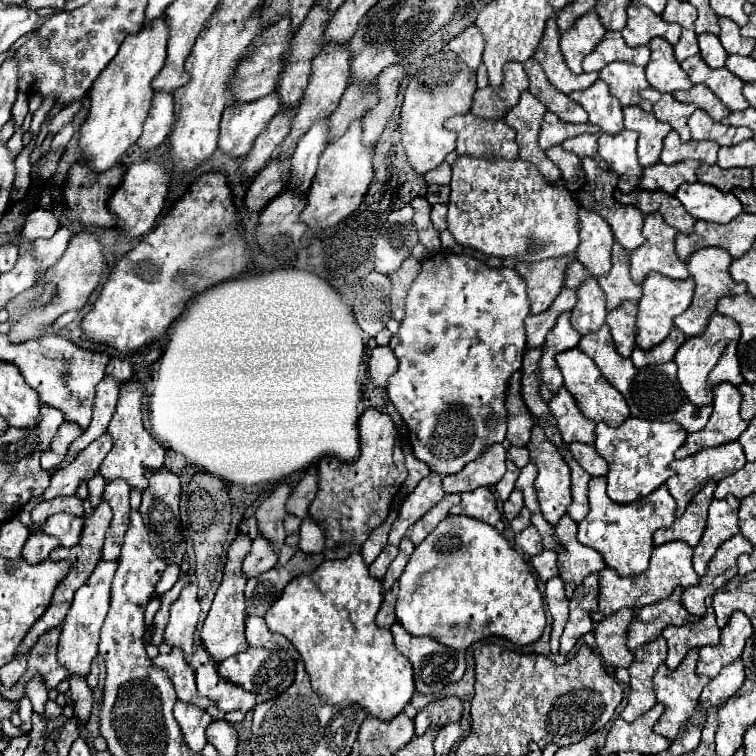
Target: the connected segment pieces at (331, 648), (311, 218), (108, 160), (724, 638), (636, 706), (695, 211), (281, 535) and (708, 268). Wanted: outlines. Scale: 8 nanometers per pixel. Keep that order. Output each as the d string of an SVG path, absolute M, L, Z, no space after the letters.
M351 554L345 560L325 560L325 564L309 576L297 576L291 580L283 596L277 598L271 610L265 614L265 622L271 632L285 636L297 648L311 678L311 686L325 704L335 706L349 700L365 708L367 714L377 720L393 720L405 708L405 704L411 702L415 684L411 662L397 652L391 632L375 624L375 614L381 602L383 584L369 574L361 554Z
M355 120L351 128L335 142L331 142L319 156L317 174L307 192L307 206L299 214L299 220L311 230L323 230L337 226L353 210L359 208L363 196L367 194L369 182L373 178L373 148L361 142L361 120Z
M155 20L151 28L143 26L139 36L127 36L123 48L117 52L115 60L103 70L103 76L95 80L89 92L89 114L79 130L79 148L85 162L95 172L105 172L113 168L125 150L137 142L143 132L143 120L151 110L153 88L151 80L159 74L165 62L169 28L163 20Z
M735 612L727 626L721 628L721 642L717 646L703 646L699 650L699 662L697 662L697 672L701 676L715 678L719 670L731 662L735 662L743 648L747 638L753 634L751 620L743 612Z
M663 636L647 644L641 652L635 652L635 660L629 666L631 694L625 710L621 712L621 718L625 722L633 722L643 712L655 706L657 698L653 690L653 674L665 662L665 656L667 656L667 644Z
M685 182L677 188L675 196L683 208L697 220L725 224L743 212L741 202L733 192L721 192L719 188L703 182Z
M279 486L255 512L257 528L263 538L267 538L273 544L273 550L279 552L285 544L285 530L283 530L283 518L285 518L285 504L291 494L289 486Z
M703 248L703 250L695 252L695 254L691 256L691 260L687 262L689 272L691 272L691 276L693 276L695 282L697 282L697 288L695 288L695 296L693 296L691 306L689 306L679 318L675 318L675 326L677 326L681 332L685 332L689 338L691 338L691 336L699 336L699 334L707 328L707 322L709 322L711 314L715 312L717 300L733 292L735 282L733 282L731 274L729 274L731 262L733 262L733 256L731 256L725 248Z

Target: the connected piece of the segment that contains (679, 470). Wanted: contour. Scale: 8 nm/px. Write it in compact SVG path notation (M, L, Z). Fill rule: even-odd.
M729 442L729 444L721 444L721 446L715 446L715 448L707 448L707 450L701 450L693 456L687 456L683 460L673 460L671 468L675 470L675 474L665 482L671 496L675 498L677 502L677 514L675 516L683 516L687 504L693 500L693 496L707 484L707 482L719 482L723 480L725 476L737 472L739 468L745 466L745 452L741 448L739 442Z

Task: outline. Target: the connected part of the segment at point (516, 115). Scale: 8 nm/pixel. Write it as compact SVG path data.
M523 92L517 106L511 108L511 112L507 112L503 122L507 122L517 132L519 158L535 164L541 176L545 178L545 182L555 184L559 182L559 168L555 168L555 164L547 160L545 152L539 148L537 142L545 110L547 108L535 96L531 96L531 92Z

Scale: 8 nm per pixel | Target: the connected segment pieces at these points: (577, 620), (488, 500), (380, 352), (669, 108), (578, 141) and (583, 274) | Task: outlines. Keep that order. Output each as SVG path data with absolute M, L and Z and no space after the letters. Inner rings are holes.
M575 596L571 600L571 612L569 612L569 622L563 630L563 636L561 636L561 654L567 656L571 652L571 648L577 644L577 640L591 632L593 630L593 622L591 622L591 616L589 612L581 606L581 598Z
M477 488L475 492L461 494L461 504L451 508L451 514L465 514L483 520L493 528L497 528L499 532L503 532L503 520L489 488Z
M377 346L373 352L371 352L371 358L369 358L369 378L375 386L379 386L381 390L385 390L385 384L387 384L387 378L391 376L391 372L395 372L397 368L397 358L395 354L391 352L389 346Z
M655 88L643 90L641 98L649 100L653 104L653 114L657 116L657 120L671 124L671 128L681 136L683 142L691 140L687 118L695 112L695 104L683 104L683 102L675 100L671 94L663 94Z
M581 134L581 136L565 140L561 146L565 150L577 154L579 158L585 158L585 156L593 158L599 164L599 168L607 168L607 162L603 162L603 158L597 152L597 138L599 138L599 134Z
M577 260L569 262L569 264L567 264L567 270L565 270L565 286L577 288L577 286L581 284L581 280L587 278L587 274L589 274L589 272L587 272L583 266L579 266Z

